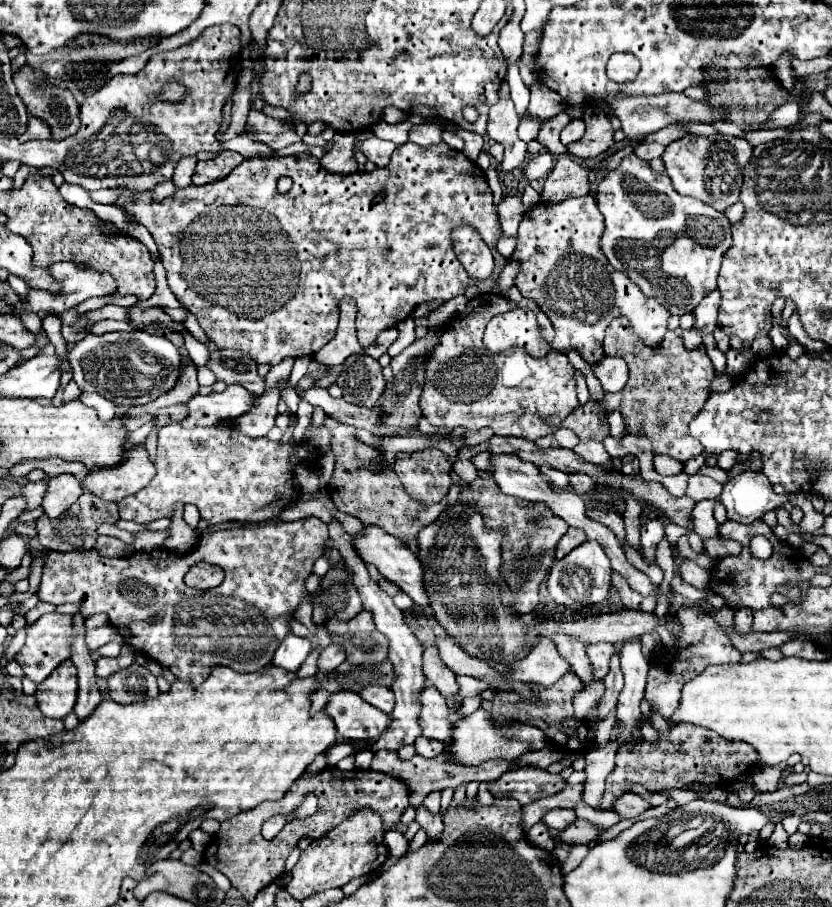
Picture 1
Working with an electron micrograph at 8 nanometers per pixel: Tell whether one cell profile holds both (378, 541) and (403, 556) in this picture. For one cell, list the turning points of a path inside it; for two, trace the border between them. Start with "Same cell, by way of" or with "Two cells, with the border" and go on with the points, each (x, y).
Same cell, by way of (391, 547)

